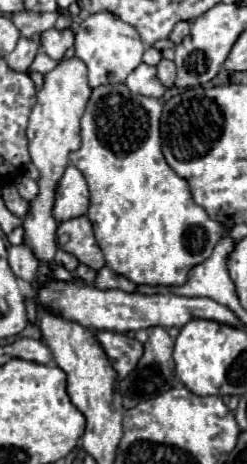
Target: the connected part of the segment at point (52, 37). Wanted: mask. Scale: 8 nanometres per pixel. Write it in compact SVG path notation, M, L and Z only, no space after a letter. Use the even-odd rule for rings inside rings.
M67 28L67 30L47 30L43 32L43 40L41 40L41 48L43 52L53 58L53 60L61 60L63 54L75 44L75 34Z

